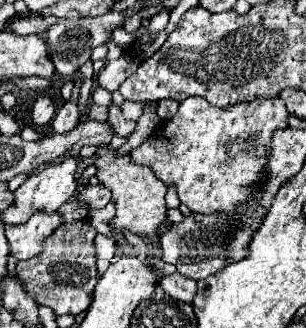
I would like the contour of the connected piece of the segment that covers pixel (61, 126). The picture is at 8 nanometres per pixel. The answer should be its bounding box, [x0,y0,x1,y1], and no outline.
[51,101,79,133]

